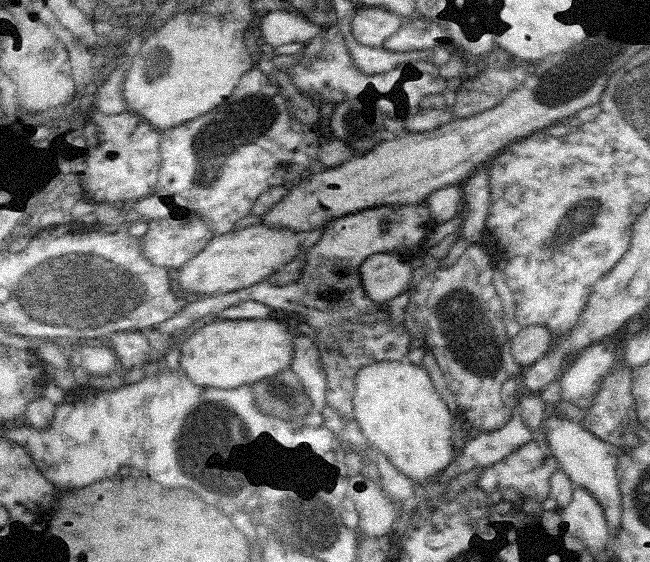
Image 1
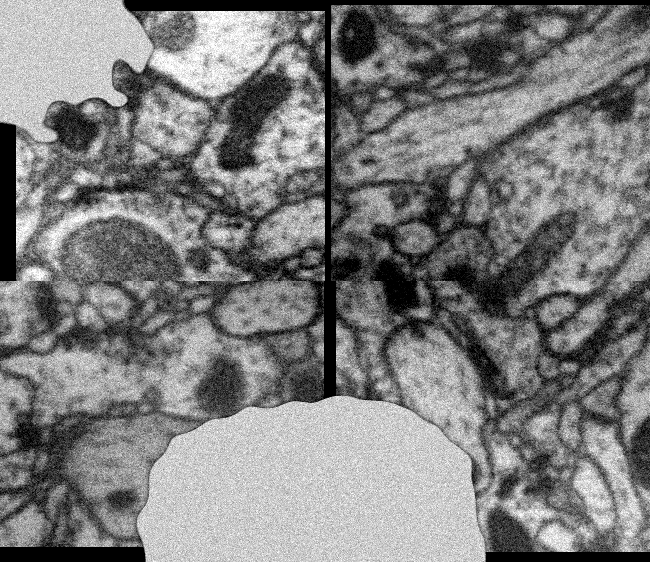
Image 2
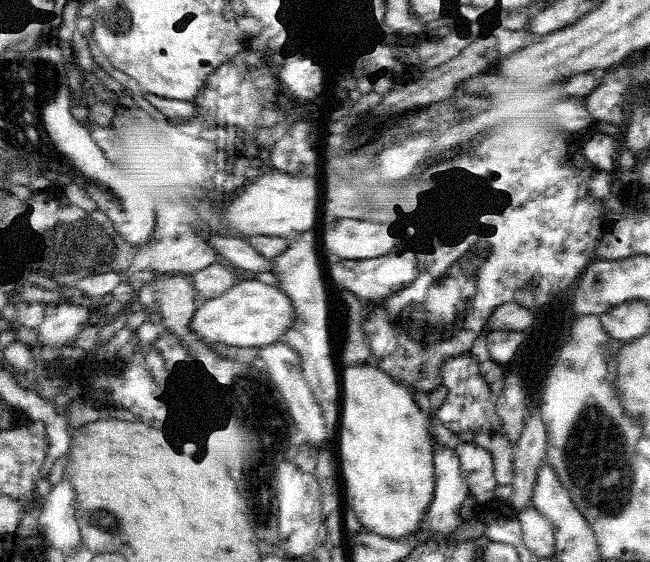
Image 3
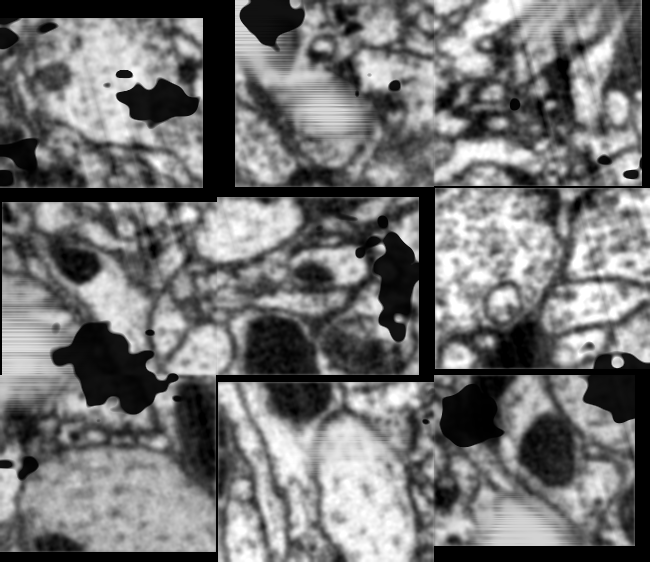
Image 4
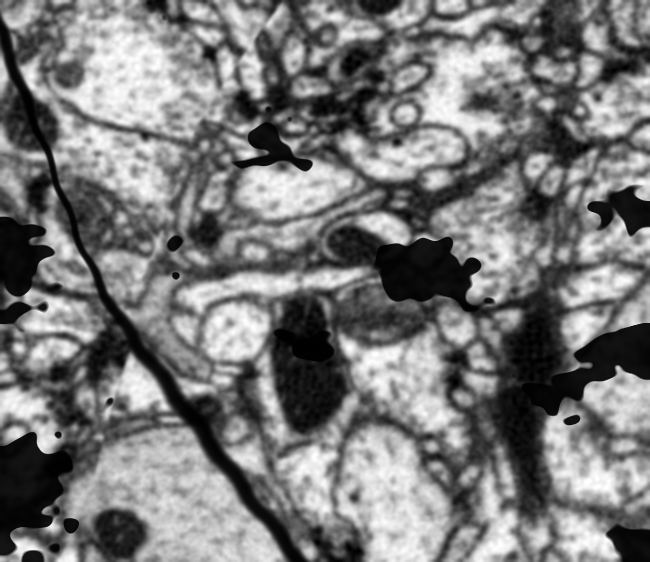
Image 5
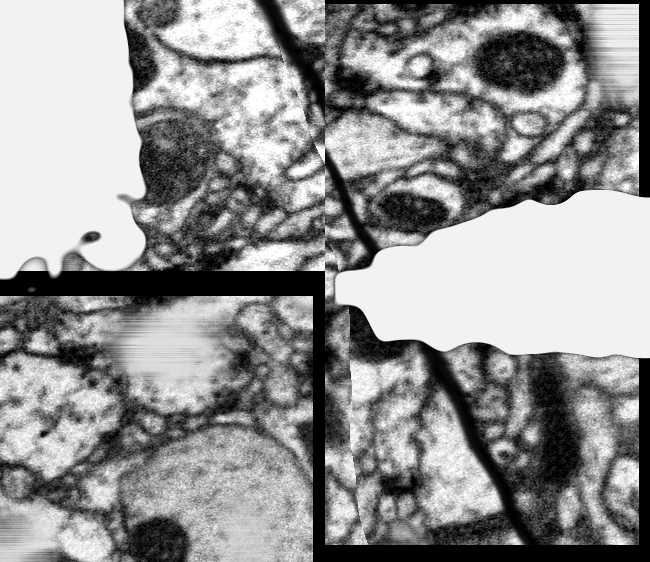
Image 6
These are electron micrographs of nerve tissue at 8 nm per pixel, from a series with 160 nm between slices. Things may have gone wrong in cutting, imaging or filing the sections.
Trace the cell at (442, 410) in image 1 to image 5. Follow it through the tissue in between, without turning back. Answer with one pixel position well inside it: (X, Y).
(403, 518)

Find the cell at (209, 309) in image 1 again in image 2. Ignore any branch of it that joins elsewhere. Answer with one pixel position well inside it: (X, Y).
(377, 284)

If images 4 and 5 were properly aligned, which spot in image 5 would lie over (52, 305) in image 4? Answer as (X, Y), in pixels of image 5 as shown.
(82, 284)

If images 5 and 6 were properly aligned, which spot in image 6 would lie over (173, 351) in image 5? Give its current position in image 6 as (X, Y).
(233, 329)

